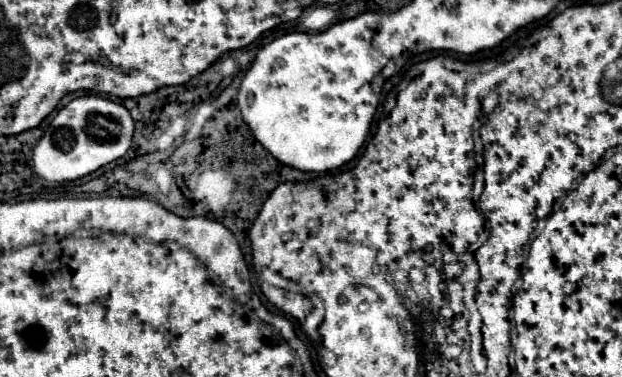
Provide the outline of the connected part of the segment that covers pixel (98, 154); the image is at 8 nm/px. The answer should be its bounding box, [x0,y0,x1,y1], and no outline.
[33,95,133,183]

